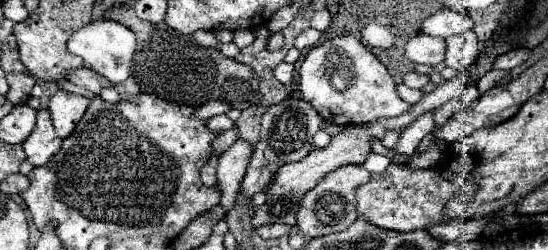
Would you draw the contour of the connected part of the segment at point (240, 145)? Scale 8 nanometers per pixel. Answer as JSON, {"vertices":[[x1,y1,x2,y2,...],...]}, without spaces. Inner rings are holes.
{"vertices":[[238,139,228,147,218,161,218,185,222,189,222,207,234,207,240,183,246,175,246,167,252,159,254,145,244,139]]}

